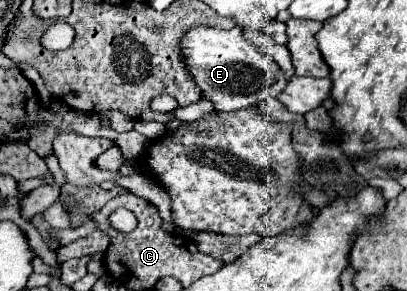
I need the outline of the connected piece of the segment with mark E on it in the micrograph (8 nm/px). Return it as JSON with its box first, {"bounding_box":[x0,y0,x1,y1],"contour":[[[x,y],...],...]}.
{"bounding_box":[181,27,287,111],"contour":[[[195,27],[181,41],[181,53],[185,55],[185,63],[201,87],[203,97],[215,103],[215,111],[245,109],[267,97],[279,97],[281,89],[287,85],[281,67],[271,57],[249,45],[243,39],[239,27],[227,31],[213,27]]]}

